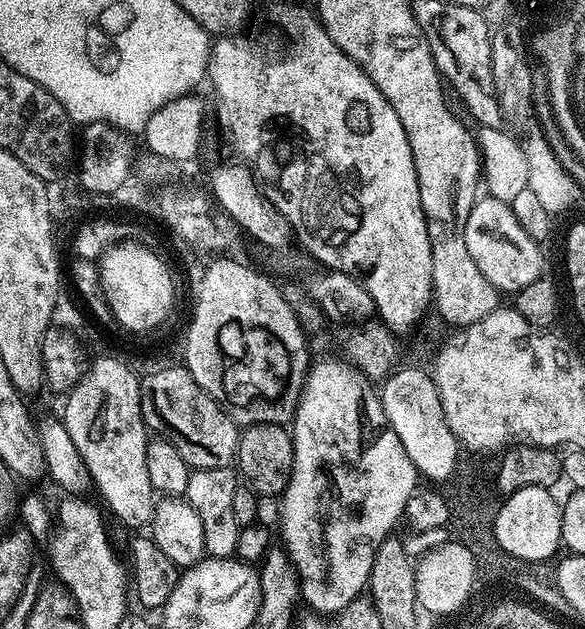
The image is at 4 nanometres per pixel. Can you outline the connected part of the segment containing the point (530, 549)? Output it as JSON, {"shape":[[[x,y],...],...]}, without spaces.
{"shape":[[[544,487],[509,492],[494,516],[494,536],[504,551],[529,565],[550,561],[562,547],[562,509]]]}

